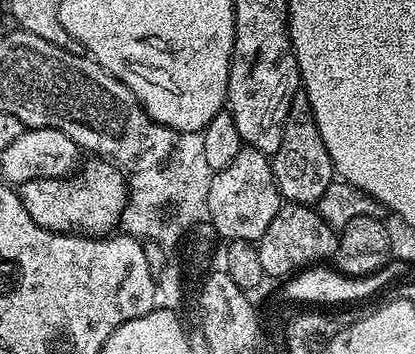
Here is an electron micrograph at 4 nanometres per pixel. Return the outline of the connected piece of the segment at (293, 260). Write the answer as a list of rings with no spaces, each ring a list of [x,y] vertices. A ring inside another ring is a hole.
[[[292,203],[282,204],[275,219],[271,219],[267,231],[263,231],[261,240],[256,242],[259,263],[263,263],[266,278],[288,279],[308,266],[316,266],[333,259],[338,247],[338,234],[338,230],[321,218],[316,208]]]

